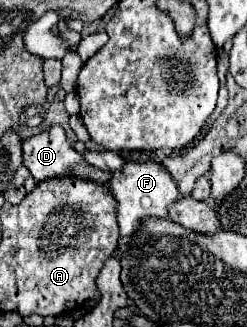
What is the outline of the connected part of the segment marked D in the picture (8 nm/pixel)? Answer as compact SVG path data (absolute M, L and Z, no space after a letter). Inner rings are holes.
M59 124L23 140L23 166L33 174L35 182L63 178L63 172L77 162L87 164L67 142Z

